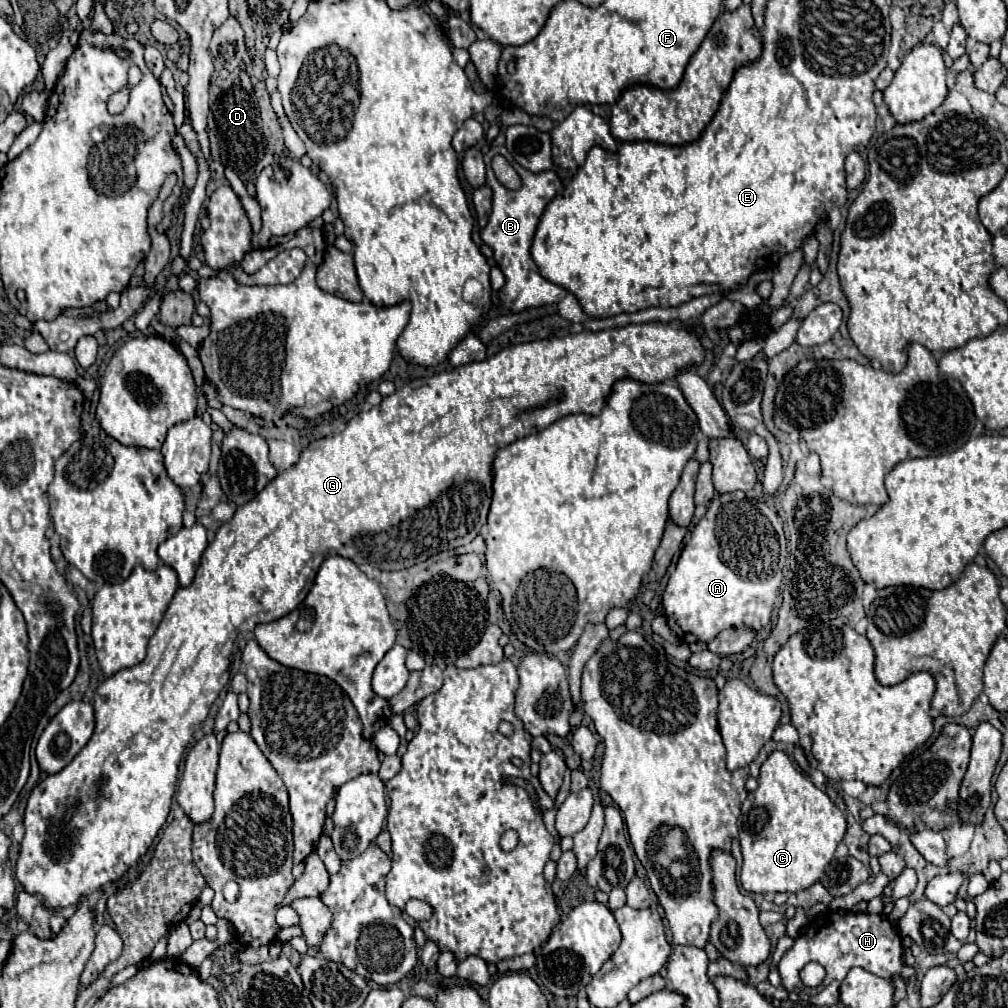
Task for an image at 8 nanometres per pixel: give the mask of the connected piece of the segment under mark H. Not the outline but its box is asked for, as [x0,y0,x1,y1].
[778,911,914,1007]

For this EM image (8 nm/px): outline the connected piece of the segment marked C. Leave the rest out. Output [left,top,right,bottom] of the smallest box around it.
[742,751,846,893]

